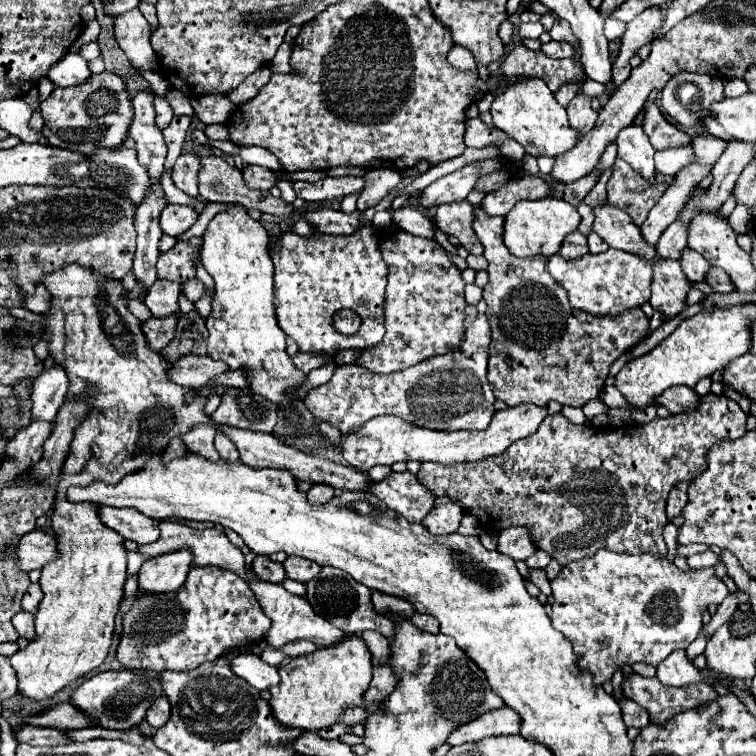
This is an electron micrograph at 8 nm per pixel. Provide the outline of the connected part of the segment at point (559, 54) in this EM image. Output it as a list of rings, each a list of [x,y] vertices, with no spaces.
[[[548,42],[548,44],[542,44],[542,52],[550,58],[572,58],[572,52],[574,48],[568,44],[568,42]]]

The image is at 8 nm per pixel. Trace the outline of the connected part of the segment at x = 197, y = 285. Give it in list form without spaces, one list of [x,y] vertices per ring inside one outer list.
[[[192,278],[192,280],[188,280],[188,282],[184,282],[184,296],[190,300],[190,302],[198,302],[204,294],[206,294],[206,288],[204,288],[204,284],[200,282],[200,280],[196,280],[196,278]]]

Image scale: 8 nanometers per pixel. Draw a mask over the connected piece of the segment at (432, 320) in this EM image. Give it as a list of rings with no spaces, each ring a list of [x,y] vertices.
[[[386,230],[378,234],[378,244],[388,264],[384,306],[386,334],[376,346],[362,350],[356,364],[374,374],[392,374],[432,356],[456,352],[466,334],[466,282],[460,276],[462,272],[452,264],[448,252],[436,240],[418,238],[404,230]]]

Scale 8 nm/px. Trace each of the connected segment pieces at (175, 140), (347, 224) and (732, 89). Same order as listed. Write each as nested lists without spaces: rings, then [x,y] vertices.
[[[174,116],[172,122],[162,130],[166,146],[168,146],[168,156],[166,156],[166,170],[172,170],[176,158],[182,154],[182,144],[186,140],[186,132],[190,128],[192,118],[190,116]]]
[[[318,210],[318,212],[308,212],[304,218],[324,234],[352,234],[360,228],[358,210],[352,212],[352,216],[344,216],[344,212],[340,210]]]
[[[742,78],[724,80],[724,96],[740,96],[744,92],[748,92],[748,86],[742,82]]]

